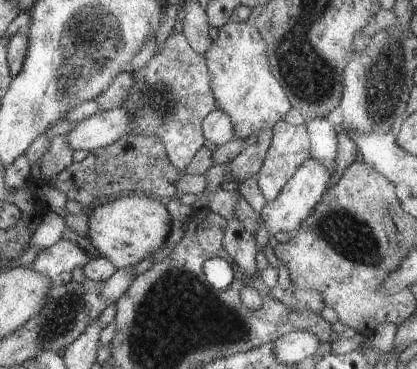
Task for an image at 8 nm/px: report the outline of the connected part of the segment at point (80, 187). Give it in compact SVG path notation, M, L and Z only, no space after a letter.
M124 136L104 148L93 149L82 162L73 162L60 172L52 183L68 200L88 206L94 200L131 192L173 198L178 195L176 184L182 177L168 159L164 144L156 136Z

